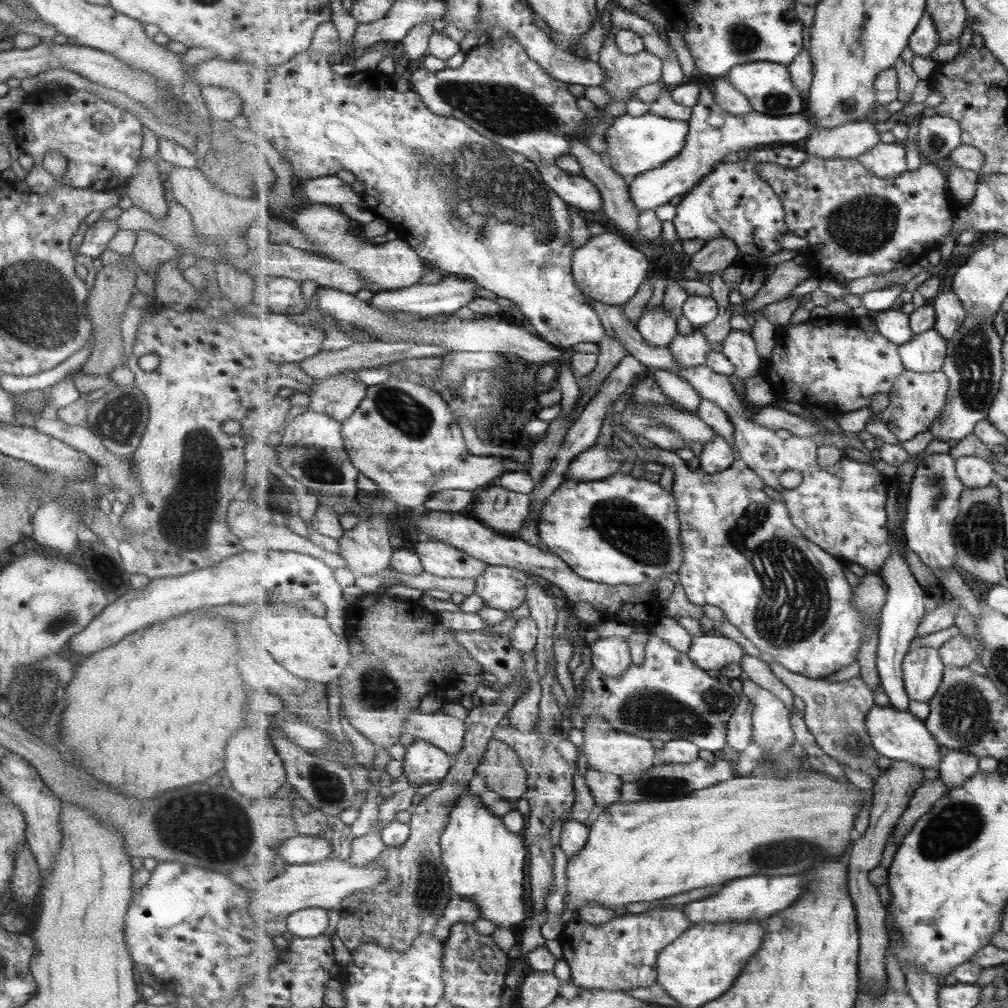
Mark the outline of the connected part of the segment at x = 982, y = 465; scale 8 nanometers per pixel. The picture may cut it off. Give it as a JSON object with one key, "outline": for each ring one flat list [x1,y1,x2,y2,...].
{"outline":[[978,456,957,459,957,472,969,488,986,487,996,480,996,467,989,460]]}

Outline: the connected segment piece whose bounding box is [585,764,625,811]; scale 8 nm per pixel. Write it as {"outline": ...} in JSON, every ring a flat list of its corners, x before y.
{"outline":[[587,764,585,775,599,811,615,804,620,799,624,778,618,774,589,767,589,764]]}

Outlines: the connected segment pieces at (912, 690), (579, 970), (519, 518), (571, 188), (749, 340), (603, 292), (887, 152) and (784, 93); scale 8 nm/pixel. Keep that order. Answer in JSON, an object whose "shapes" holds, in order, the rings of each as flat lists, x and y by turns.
{"shapes":[[[939,649,911,650,903,662,904,683,910,699,928,703,940,689,946,667]],[[682,905,661,906,645,913,626,913,618,911,615,920,597,926,579,917,571,918,560,934,563,958,568,963,571,979,579,988,587,990,599,989,607,991,624,991,636,988,652,987,657,983,657,959,661,951,676,941,691,927,690,920,682,909]],[[499,482,487,486,487,490,475,492,473,513,477,520,500,534,518,536,530,518,532,499,528,494,513,492]],[[539,166,539,173,561,198,565,199,571,208,584,210,595,214,603,210,601,191,581,175,569,174,559,166]],[[733,329,721,346,721,351,735,364,735,376,740,380,751,378,763,371,761,356,755,348,756,340,751,332]],[[606,232,591,238,587,245,577,248,574,252,572,273,576,284,587,297,621,306,636,296,640,286,648,280,649,266,649,258,641,247,617,234]],[[894,142,875,146,857,158,867,172,881,179,893,179,907,171,907,154,903,143]],[[748,62,734,66,725,78,752,103,759,113,773,117,804,113,807,108,805,97,795,88,789,67,777,62]]]}

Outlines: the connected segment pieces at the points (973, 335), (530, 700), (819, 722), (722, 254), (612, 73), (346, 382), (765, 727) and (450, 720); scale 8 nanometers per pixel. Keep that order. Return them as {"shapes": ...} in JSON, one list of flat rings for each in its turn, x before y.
{"shapes":[[[968,314,961,330,949,342,948,355,942,371,950,381,950,389,947,391,947,402,940,418,930,426,935,440,963,440,974,433,978,422,989,418,1004,375,1004,339,997,334,993,318,994,316]],[[532,674,530,691,521,696,508,712,510,726,517,729,519,733,531,733,536,730,539,722,540,702,542,686,540,676]],[[771,660,770,668,772,672,778,677,795,696,799,696,804,701,804,722,808,726,810,732,814,735,818,746,830,757,832,757,839,764,846,764,853,770,860,770,865,772,868,776,872,777,872,781,875,785,877,783,876,774,882,770,879,766,878,758,879,752,873,746,873,741,867,726,868,715,871,713,871,709,875,706,875,696,870,691,867,683,861,676,848,679,846,681,830,681,827,678,812,679,808,676,798,675,790,670,787,670,779,662]],[[721,237,707,243,700,251,691,256,690,266,699,274,712,274,736,264,740,256,737,243]],[[607,7,602,11,599,21,608,28,608,40,606,40,605,46,601,49,597,60,606,72,606,81,601,87,613,97,612,102,627,103,639,88,643,88,647,84,655,84,655,82,660,83,664,61,647,50,635,55,621,52,614,37,617,34,617,30,611,23,612,18]],[[352,371,337,373,326,379,317,381,313,386,309,410,328,414,340,423,345,422,367,398,369,387,355,380]],[[749,676,740,677,742,692,753,703,754,743,759,748,772,746,775,739,789,743,794,739,791,728,791,712,777,696,759,684,755,684]],[[419,708,412,713,405,720,405,729,413,735,414,740,430,742,451,756,463,748,467,732,465,720,447,716,442,710,434,712,435,714,423,714]]]}

